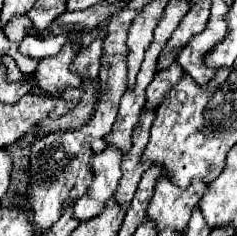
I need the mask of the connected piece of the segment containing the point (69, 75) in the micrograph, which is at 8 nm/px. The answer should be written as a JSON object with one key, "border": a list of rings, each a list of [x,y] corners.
{"border":[[[69,40],[61,52],[55,58],[43,58],[35,70],[37,86],[51,96],[57,96],[67,86],[81,86],[81,78],[71,72],[71,60],[75,58],[79,44],[75,40]]]}

